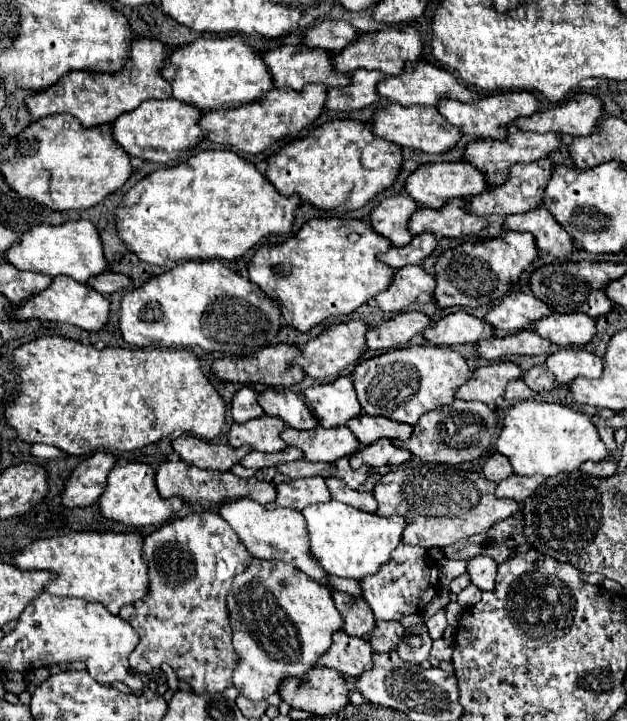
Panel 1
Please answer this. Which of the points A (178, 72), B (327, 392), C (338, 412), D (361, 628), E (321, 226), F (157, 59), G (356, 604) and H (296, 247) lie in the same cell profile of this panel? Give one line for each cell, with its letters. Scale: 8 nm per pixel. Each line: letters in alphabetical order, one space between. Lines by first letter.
A
B C
D G
E H
F

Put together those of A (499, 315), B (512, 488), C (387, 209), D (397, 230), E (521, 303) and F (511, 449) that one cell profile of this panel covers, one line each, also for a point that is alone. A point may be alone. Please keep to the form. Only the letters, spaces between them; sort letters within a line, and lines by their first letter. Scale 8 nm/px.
A E
B
C D
F

